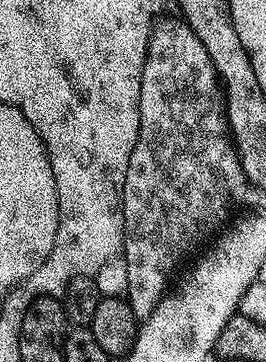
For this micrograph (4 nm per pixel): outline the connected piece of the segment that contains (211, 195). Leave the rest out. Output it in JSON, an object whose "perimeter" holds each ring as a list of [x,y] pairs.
{"perimeter":[[[160,23],[154,29],[151,42],[147,47],[145,66],[141,74],[141,98],[139,99],[139,141],[133,146],[133,154],[129,154],[129,170],[125,174],[125,186],[121,193],[121,254],[125,258],[125,266],[129,266],[129,286],[125,299],[129,302],[136,319],[147,320],[159,303],[163,301],[169,289],[172,287],[171,275],[179,268],[179,263],[202,242],[203,239],[214,237],[232,219],[235,207],[243,200],[243,195],[249,189],[247,175],[243,173],[243,167],[239,161],[239,155],[235,153],[235,145],[232,144],[227,130],[227,114],[223,110],[223,90],[219,87],[219,77],[215,74],[215,67],[199,39],[193,34],[193,30],[186,23],[163,24]]]}

